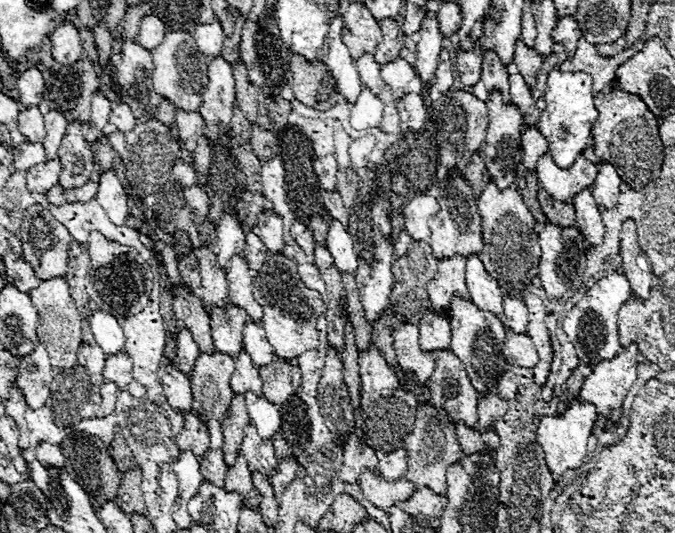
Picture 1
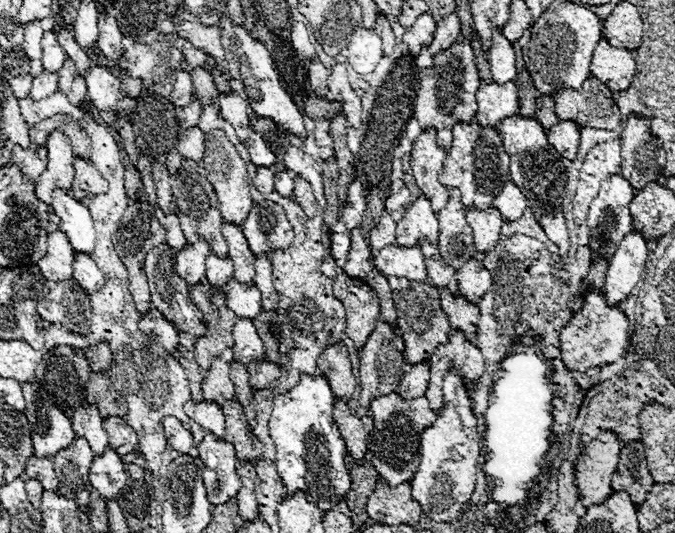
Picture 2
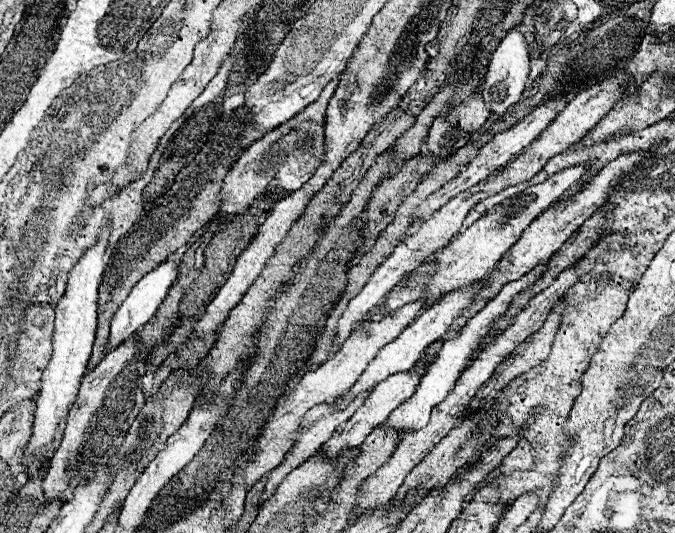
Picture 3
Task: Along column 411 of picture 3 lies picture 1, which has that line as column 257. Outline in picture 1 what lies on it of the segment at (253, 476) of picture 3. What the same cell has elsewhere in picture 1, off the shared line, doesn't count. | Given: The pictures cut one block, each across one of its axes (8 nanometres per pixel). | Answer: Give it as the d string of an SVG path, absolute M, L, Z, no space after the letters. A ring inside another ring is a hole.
M234 256L228 262L226 274L228 274L228 292L230 292L228 298L230 298L230 302L234 302L234 306L246 310L250 320L260 322L262 320L262 306L252 298L252 276L250 276L250 268L244 262L244 258Z

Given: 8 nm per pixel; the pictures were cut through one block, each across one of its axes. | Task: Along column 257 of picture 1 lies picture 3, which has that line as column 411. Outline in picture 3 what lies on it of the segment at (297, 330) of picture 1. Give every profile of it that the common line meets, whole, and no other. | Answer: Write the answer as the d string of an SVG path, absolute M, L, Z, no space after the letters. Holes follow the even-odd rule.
M590 162L578 164L578 166L568 166L568 168L552 174L548 180L534 184L534 186L510 196L502 204L494 206L492 212L484 214L470 228L466 228L460 234L460 238L454 238L446 248L442 248L442 252L432 254L424 264L420 264L402 282L398 282L386 294L384 306L392 312L394 308L408 304L408 300L420 300L422 296L426 296L426 308L428 308L430 304L434 304L434 300L438 300L438 296L442 296L442 292L448 292L450 288L460 288L460 286L472 284L472 282L480 280L480 276L486 276L498 264L498 260L510 250L510 246L520 238L520 234L530 226L530 222L534 218L538 218L546 208L550 208L550 204L554 200L558 200L572 184L576 184L586 174L588 168L590 168Z

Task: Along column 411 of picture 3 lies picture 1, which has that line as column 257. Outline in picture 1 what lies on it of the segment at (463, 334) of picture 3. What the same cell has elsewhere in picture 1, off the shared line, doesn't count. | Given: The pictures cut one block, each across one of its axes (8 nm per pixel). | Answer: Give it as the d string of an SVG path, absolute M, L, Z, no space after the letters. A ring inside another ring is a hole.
M246 392L244 398L246 398L246 408L254 428L264 440L272 440L272 436L278 432L282 424L278 406L270 404L264 396L254 396L252 392Z

